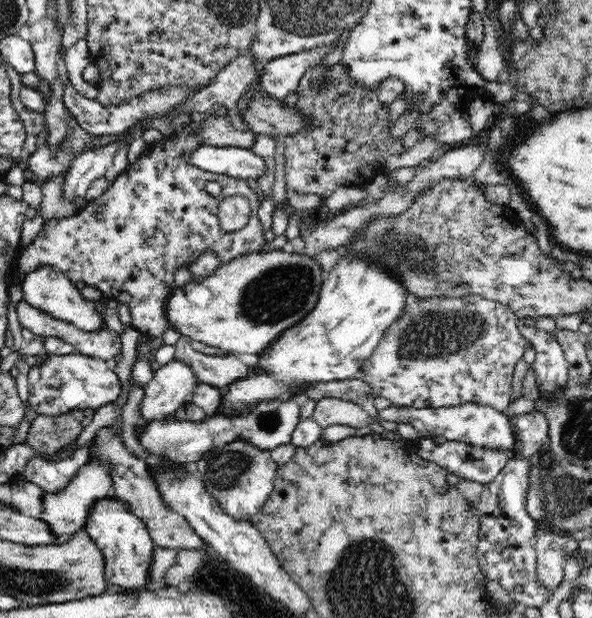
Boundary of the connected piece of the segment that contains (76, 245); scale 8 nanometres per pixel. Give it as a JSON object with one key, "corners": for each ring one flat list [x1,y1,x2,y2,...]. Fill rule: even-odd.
{"corners":[[197,135,163,138,147,144,142,155,127,166,93,202,86,201,78,214,62,219,46,220,36,234,35,240,24,247,18,259,16,273,24,274,38,270,40,266,57,267,72,283,84,281,101,291,102,297,126,303,130,308,132,328,138,329,147,338,160,337,170,327,167,318,167,299,175,289,174,269,186,267,195,262,200,254,212,250,222,263,231,262,244,254,258,253,267,242,262,234,262,223,258,218,260,199,258,193,250,189,244,179,224,176,220,173,204,171,183,159,183,153,191,154,201,143],[218,181,221,193,214,197,204,188,206,183],[241,195,249,199,251,212,248,223,238,231,226,232,219,225,219,205,223,199]]}

